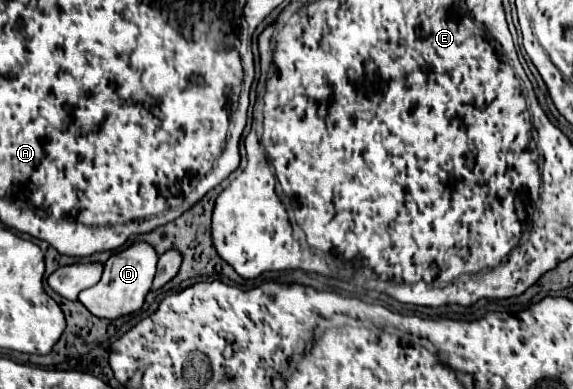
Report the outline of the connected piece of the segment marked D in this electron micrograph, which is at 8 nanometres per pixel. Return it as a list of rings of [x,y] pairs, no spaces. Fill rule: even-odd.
[[[134,240],[128,248],[116,252],[108,258],[108,262],[104,266],[102,280],[96,286],[82,290],[78,300],[98,318],[120,318],[124,314],[136,312],[142,308],[144,298],[152,288],[156,264],[158,264],[156,250],[142,240]]]

